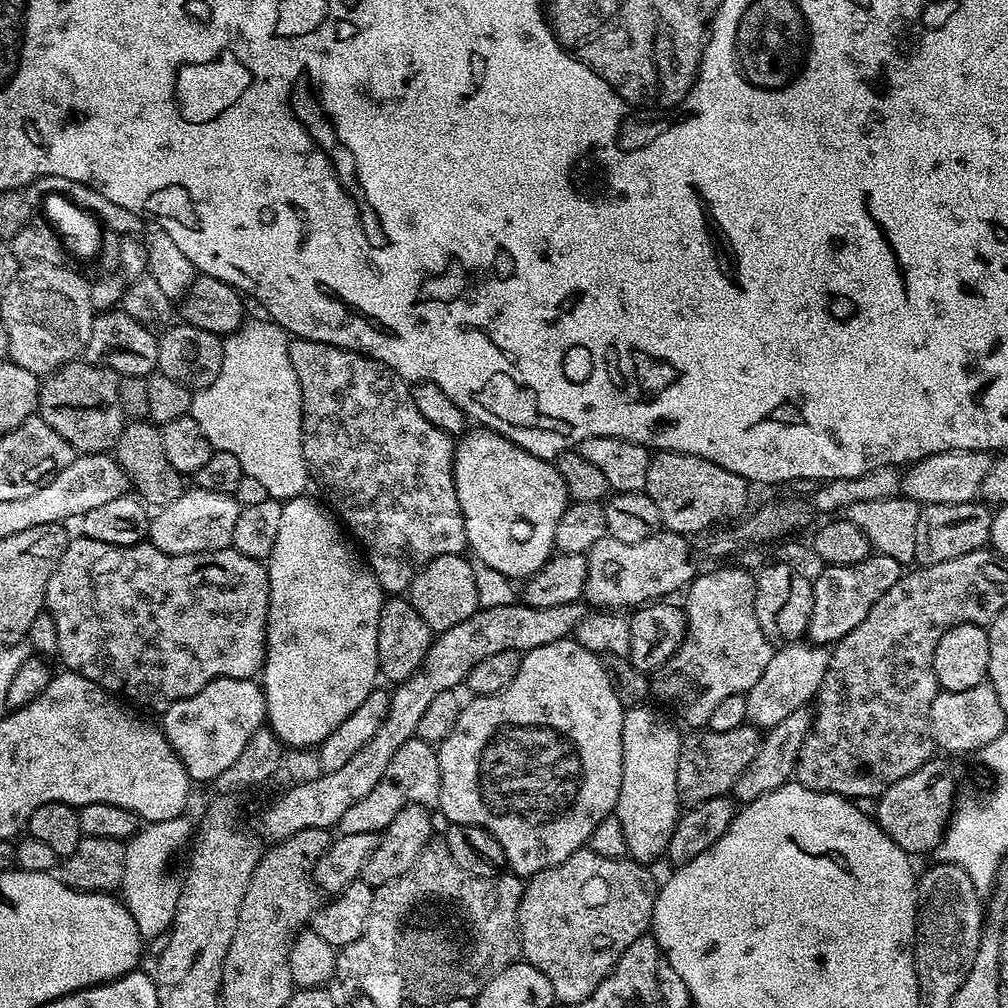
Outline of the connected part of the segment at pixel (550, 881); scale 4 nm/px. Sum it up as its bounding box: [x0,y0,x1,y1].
[518,846,658,1006]

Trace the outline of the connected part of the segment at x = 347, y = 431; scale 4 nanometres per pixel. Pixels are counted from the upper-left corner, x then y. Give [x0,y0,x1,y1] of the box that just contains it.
[288,339,468,594]

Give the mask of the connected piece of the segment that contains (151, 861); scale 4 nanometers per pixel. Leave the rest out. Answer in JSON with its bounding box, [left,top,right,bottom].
[120,815,192,939]

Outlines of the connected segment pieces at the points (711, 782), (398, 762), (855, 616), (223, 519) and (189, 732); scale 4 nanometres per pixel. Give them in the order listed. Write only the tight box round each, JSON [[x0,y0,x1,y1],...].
[[677,722,762,806],[338,738,442,835],[807,553,903,646],[148,487,240,554],[162,678,265,782]]

